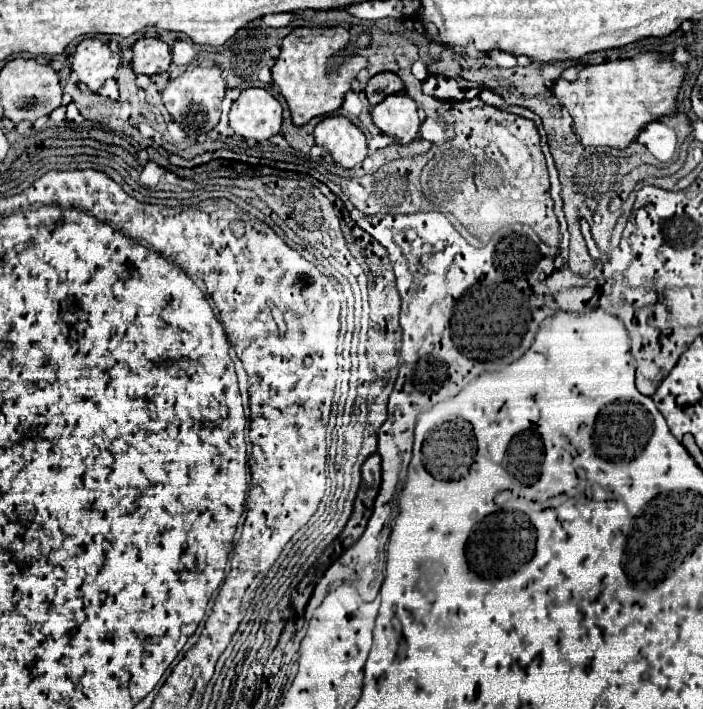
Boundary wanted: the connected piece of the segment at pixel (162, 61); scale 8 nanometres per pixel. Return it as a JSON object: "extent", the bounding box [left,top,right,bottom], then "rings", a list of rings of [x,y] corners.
{"extent":[132,37,172,75],"rings":[[[140,37],[134,43],[132,51],[134,51],[132,59],[134,73],[144,73],[144,75],[164,73],[172,63],[170,45],[164,43],[160,37]]]}

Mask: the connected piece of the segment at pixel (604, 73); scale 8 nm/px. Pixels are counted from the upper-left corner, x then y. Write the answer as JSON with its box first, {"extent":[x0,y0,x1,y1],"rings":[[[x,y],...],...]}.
{"extent":[550,53,684,149],"rings":[[[640,53],[632,59],[584,65],[576,81],[566,81],[560,77],[554,81],[550,91],[560,105],[570,111],[582,145],[624,149],[636,139],[644,125],[676,111],[676,95],[682,79],[684,67],[674,65],[666,55]]]}

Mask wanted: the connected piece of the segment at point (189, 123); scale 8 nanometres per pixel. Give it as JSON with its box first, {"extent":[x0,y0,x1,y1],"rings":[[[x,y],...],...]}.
{"extent":[162,67,226,135],"rings":[[[194,67],[184,71],[180,77],[172,79],[166,85],[162,99],[172,119],[180,123],[184,131],[188,131],[188,135],[200,135],[216,127],[220,119],[220,103],[224,99],[224,91],[226,91],[226,83],[222,79],[220,67]]]}

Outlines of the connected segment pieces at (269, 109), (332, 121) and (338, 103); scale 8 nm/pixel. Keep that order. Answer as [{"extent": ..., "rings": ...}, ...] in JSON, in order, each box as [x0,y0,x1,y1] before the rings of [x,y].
[{"extent":[230,89,282,139],"rings":[[[244,89],[232,103],[230,127],[244,139],[270,139],[280,133],[282,105],[266,89]]]},{"extent":[314,117,368,167],"rings":[[[324,117],[314,129],[316,145],[324,147],[342,167],[362,165],[368,151],[364,133],[346,117]]]},{"extent":[272,27,368,125],"rings":[[[300,27],[284,37],[280,55],[276,65],[272,67],[274,83],[280,87],[284,95],[292,121],[296,125],[308,123],[312,117],[334,113],[342,107],[344,95],[350,91],[352,81],[356,79],[358,71],[368,67],[368,59],[360,55],[346,57],[346,63],[340,63],[336,69],[330,69],[332,57],[338,55],[348,47],[350,35],[344,27]]]}]

